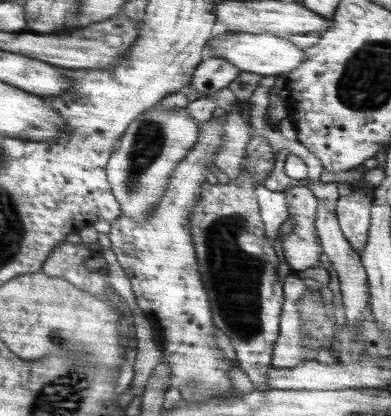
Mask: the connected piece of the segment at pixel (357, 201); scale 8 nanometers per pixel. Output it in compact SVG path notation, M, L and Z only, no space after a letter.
M351 192L351 196L338 197L334 211L350 247L361 254L368 243L368 231L372 225L372 215L369 215L371 195Z

